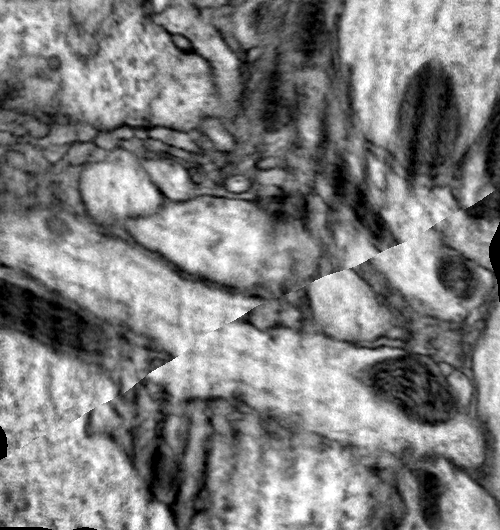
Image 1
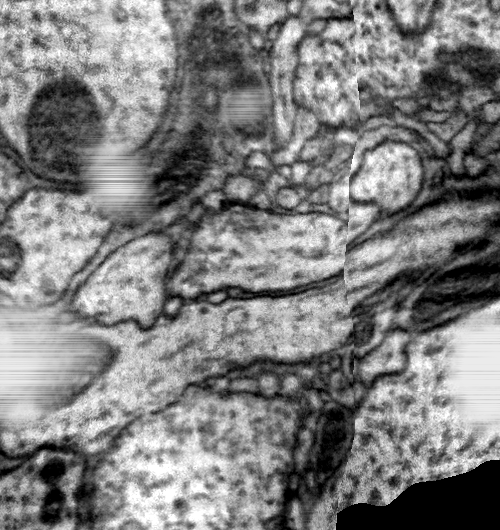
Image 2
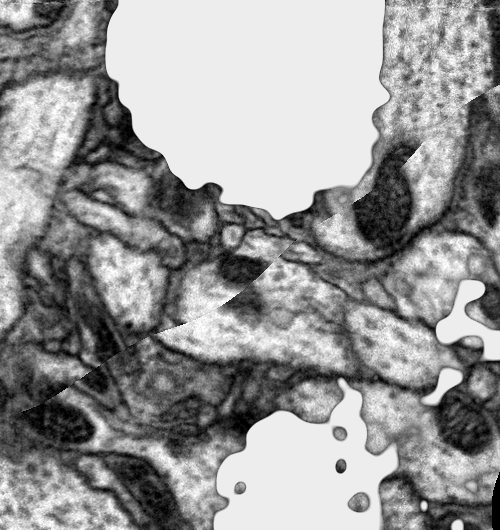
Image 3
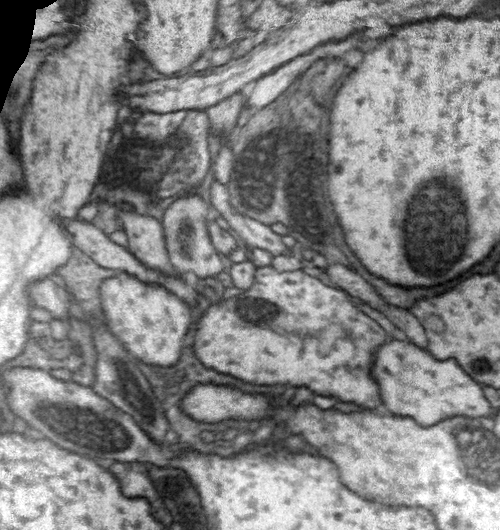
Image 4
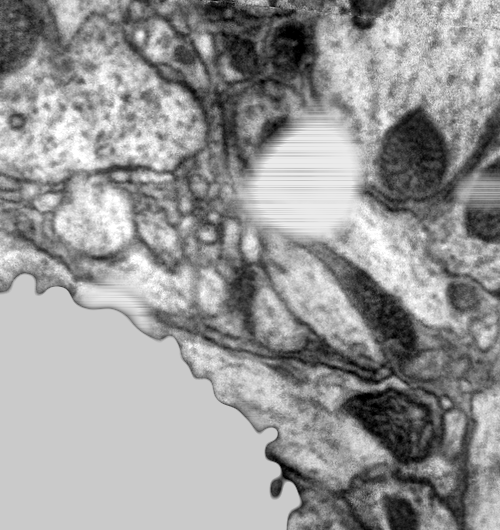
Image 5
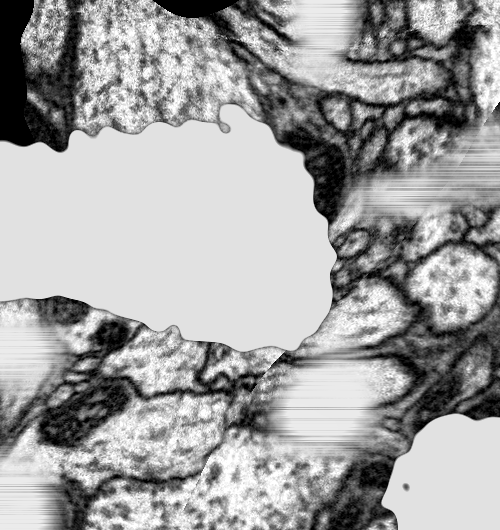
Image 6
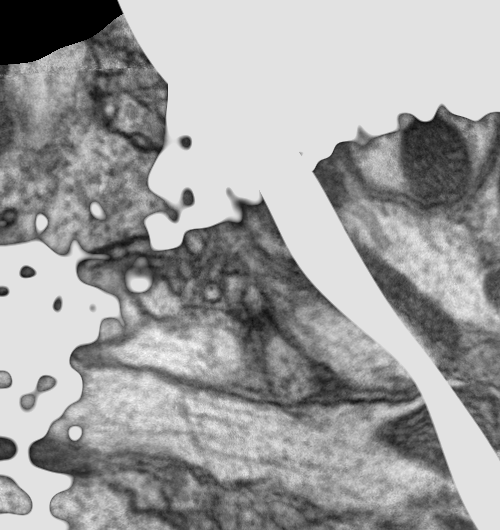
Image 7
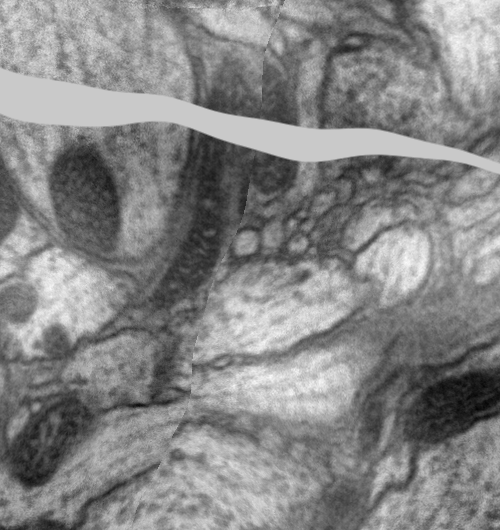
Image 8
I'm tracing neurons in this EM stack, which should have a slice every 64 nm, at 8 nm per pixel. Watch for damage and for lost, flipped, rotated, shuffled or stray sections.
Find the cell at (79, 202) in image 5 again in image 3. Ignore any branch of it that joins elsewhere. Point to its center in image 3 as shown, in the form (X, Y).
(132, 290)

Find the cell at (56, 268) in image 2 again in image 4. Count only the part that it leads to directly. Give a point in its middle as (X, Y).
(490, 329)

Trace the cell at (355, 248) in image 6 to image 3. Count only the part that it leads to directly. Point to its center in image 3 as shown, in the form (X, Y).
(225, 211)

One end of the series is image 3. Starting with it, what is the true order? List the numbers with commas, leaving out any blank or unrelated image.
3, 4, 6, 8, 2, 1, 7, 5

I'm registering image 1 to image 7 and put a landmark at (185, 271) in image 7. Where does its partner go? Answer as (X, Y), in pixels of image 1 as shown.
(207, 164)

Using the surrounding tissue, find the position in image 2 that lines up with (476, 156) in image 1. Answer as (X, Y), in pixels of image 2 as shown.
(6, 150)

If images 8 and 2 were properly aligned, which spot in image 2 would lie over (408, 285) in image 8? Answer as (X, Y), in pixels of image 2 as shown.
(405, 200)

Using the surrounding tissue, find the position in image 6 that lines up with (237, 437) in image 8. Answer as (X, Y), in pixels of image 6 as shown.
(268, 441)

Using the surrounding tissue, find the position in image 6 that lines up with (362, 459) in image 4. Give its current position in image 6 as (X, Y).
(186, 442)

